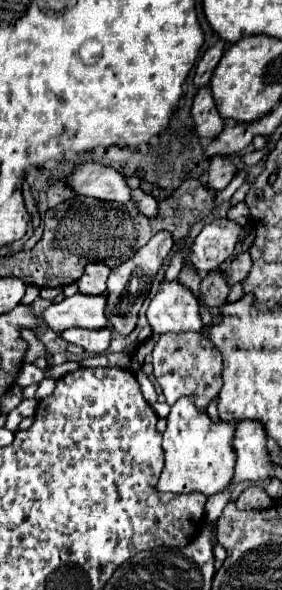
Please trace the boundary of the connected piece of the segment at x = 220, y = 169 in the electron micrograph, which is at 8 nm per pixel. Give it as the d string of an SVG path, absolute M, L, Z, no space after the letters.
M214 156L208 170L208 188L224 190L236 174L236 166L228 156Z

